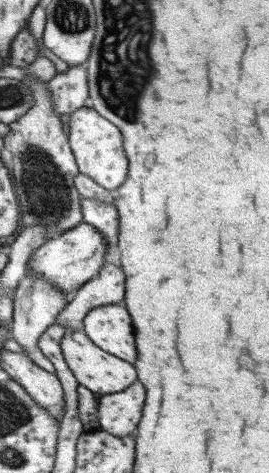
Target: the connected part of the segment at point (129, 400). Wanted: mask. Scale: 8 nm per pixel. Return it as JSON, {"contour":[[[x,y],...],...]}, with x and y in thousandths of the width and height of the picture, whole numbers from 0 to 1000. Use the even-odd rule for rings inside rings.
{"contour":[[[520,805],[491,810],[465,827],[364,839],[364,892],[372,907],[461,924],[502,913],[528,882],[543,822]]]}

